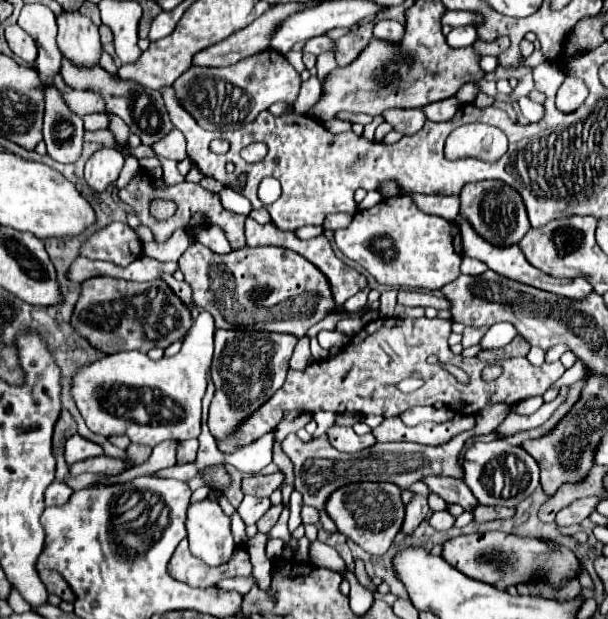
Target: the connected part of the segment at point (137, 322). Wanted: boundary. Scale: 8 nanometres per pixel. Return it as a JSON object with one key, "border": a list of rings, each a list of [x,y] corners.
{"border":[[[97,276],[89,278],[81,284],[81,296],[75,304],[75,312],[71,316],[71,326],[73,330],[83,336],[93,348],[99,348],[103,354],[117,354],[121,350],[139,350],[139,352],[149,352],[151,348],[167,348],[181,336],[189,332],[193,324],[191,312],[179,304],[179,298],[163,284],[161,280],[151,280],[151,282],[129,282],[129,280],[119,280],[119,278],[109,278],[109,276]]]}

